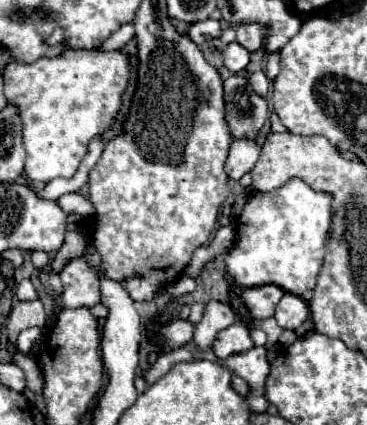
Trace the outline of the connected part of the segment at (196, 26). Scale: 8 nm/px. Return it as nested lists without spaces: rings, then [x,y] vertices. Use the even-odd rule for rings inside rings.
[[[206,19],[206,21],[198,21],[198,23],[192,23],[188,27],[188,37],[196,43],[196,45],[202,45],[204,41],[208,39],[214,39],[214,37],[220,37],[222,33],[222,27],[220,27],[220,21],[216,19]]]

